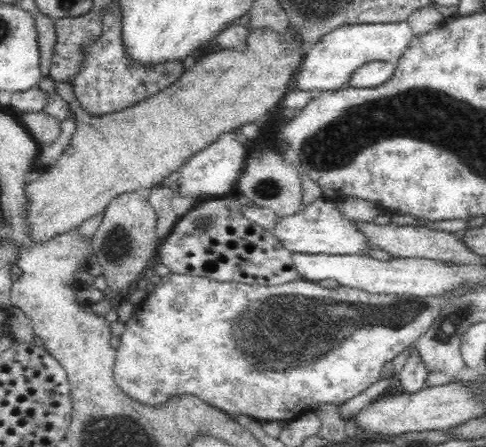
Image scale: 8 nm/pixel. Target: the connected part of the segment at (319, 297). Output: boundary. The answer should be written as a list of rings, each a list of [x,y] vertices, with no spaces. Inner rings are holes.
[[[169,273],[169,274],[168,274],[168,275],[166,275],[166,276],[164,276],[164,277],[162,277],[162,278],[160,278],[160,279],[159,279],[159,280],[155,280],[155,281],[154,281],[154,283],[153,283],[153,284],[152,284],[152,286],[151,286],[151,288],[150,288],[150,291],[149,291],[149,294],[148,294],[148,296],[147,296],[147,297],[146,297],[146,300],[144,300],[144,302],[141,302],[141,303],[140,303],[140,304],[138,304],[138,305],[136,305],[136,308],[135,308],[135,310],[134,310],[134,312],[133,312],[133,313],[132,313],[132,315],[131,315],[131,317],[130,317],[130,318],[129,318],[129,319],[128,319],[128,320],[127,320],[127,321],[126,321],[126,322],[125,322],[125,329],[124,329],[124,332],[123,332],[123,333],[122,333],[122,335],[121,335],[121,337],[120,337],[120,345],[119,345],[119,346],[118,346],[118,348],[117,348],[117,349],[116,349],[116,350],[115,350],[115,364],[114,364],[114,369],[113,369],[113,370],[114,370],[114,377],[115,377],[115,378],[114,378],[114,380],[115,380],[115,381],[116,381],[116,383],[118,383],[118,386],[119,386],[119,388],[120,388],[120,389],[122,389],[122,392],[124,392],[124,393],[126,393],[126,394],[127,394],[127,396],[128,396],[128,397],[130,397],[130,398],[131,398],[131,400],[136,400],[136,401],[138,401],[138,402],[139,402],[139,404],[144,404],[144,405],[150,405],[150,406],[154,406],[154,408],[160,408],[160,406],[162,406],[162,405],[164,405],[164,404],[168,404],[168,402],[170,402],[170,400],[174,400],[174,398],[176,398],[176,396],[194,396],[194,397],[198,397],[198,400],[200,400],[200,401],[204,401],[204,402],[206,402],[206,404],[208,404],[208,405],[210,405],[210,406],[213,406],[213,407],[214,407],[214,408],[215,408],[215,409],[218,409],[218,410],[224,410],[224,412],[228,412],[228,415],[229,415],[229,414],[238,414],[238,412],[240,412],[240,414],[248,414],[248,416],[250,416],[250,418],[254,418],[254,419],[255,419],[255,420],[257,420],[257,421],[259,421],[259,422],[263,422],[263,421],[268,421],[268,420],[285,420],[285,421],[287,421],[287,422],[289,422],[289,421],[290,421],[290,420],[293,420],[293,419],[295,419],[295,418],[296,418],[296,416],[300,416],[300,415],[302,415],[302,414],[305,414],[305,413],[306,413],[306,412],[310,412],[310,410],[314,410],[314,409],[315,409],[315,408],[316,408],[316,407],[317,407],[317,406],[320,406],[320,405],[321,405],[321,404],[326,404],[326,403],[328,403],[328,404],[334,404],[334,405],[341,405],[341,404],[342,404],[342,403],[344,403],[344,402],[346,402],[346,401],[349,401],[349,400],[350,400],[350,399],[351,399],[351,398],[354,398],[354,397],[356,397],[356,396],[357,396],[357,394],[360,394],[360,393],[361,393],[361,392],[364,392],[364,391],[365,391],[365,390],[366,390],[366,389],[367,389],[367,388],[368,388],[368,387],[369,387],[369,386],[370,386],[370,385],[373,385],[373,384],[374,384],[374,382],[376,382],[376,381],[377,381],[377,380],[378,380],[378,379],[380,379],[380,378],[381,378],[381,377],[382,377],[382,372],[381,372],[381,371],[382,371],[382,368],[383,368],[383,366],[384,366],[384,365],[385,365],[385,363],[386,363],[386,362],[389,362],[389,361],[392,361],[392,360],[393,360],[393,359],[394,359],[394,358],[396,358],[396,357],[397,357],[397,356],[398,356],[398,354],[400,354],[400,352],[402,352],[402,351],[403,351],[403,350],[404,350],[404,348],[406,348],[406,346],[408,346],[408,345],[413,345],[413,344],[414,344],[414,342],[415,342],[415,340],[416,340],[416,339],[417,339],[417,338],[420,338],[420,336],[422,336],[422,333],[423,333],[423,331],[426,331],[426,330],[427,330],[427,328],[428,328],[428,327],[429,327],[429,326],[430,326],[430,325],[431,325],[431,320],[432,320],[432,319],[434,319],[434,318],[435,318],[435,316],[436,316],[436,315],[437,315],[437,308],[438,308],[438,306],[440,306],[440,304],[442,304],[442,302],[444,302],[444,300],[446,300],[446,299],[448,299],[448,298],[453,298],[453,296],[460,296],[460,295],[464,295],[464,294],[465,294],[465,293],[466,293],[466,292],[470,292],[470,291],[465,291],[465,290],[459,290],[459,291],[458,291],[458,292],[454,292],[454,295],[453,295],[453,294],[444,294],[444,296],[428,296],[428,298],[419,298],[419,297],[418,297],[418,296],[413,296],[413,295],[412,295],[412,294],[406,294],[406,295],[404,295],[404,294],[402,294],[402,295],[396,295],[396,294],[394,294],[394,295],[390,295],[390,294],[388,294],[388,295],[386,295],[386,294],[370,294],[370,293],[368,293],[368,292],[365,292],[365,291],[364,291],[364,290],[358,290],[358,289],[354,289],[354,288],[351,288],[351,287],[346,287],[346,286],[340,286],[340,287],[339,287],[339,288],[336,288],[336,290],[332,290],[332,289],[326,289],[326,288],[325,288],[325,287],[320,287],[320,285],[318,285],[318,284],[317,284],[317,283],[314,283],[314,282],[310,282],[310,281],[307,281],[307,280],[304,280],[304,279],[302,279],[302,278],[300,278],[300,279],[298,279],[298,280],[294,280],[294,281],[292,281],[292,282],[286,282],[286,284],[280,284],[280,286],[260,286],[260,285],[258,285],[258,284],[252,284],[252,285],[250,285],[250,284],[241,284],[241,283],[238,283],[238,282],[218,282],[218,281],[217,281],[217,280],[212,280],[212,279],[210,279],[210,278],[206,278],[206,277],[204,277],[204,276],[192,276],[192,275],[186,275],[186,274],[171,274],[171,273]]]

